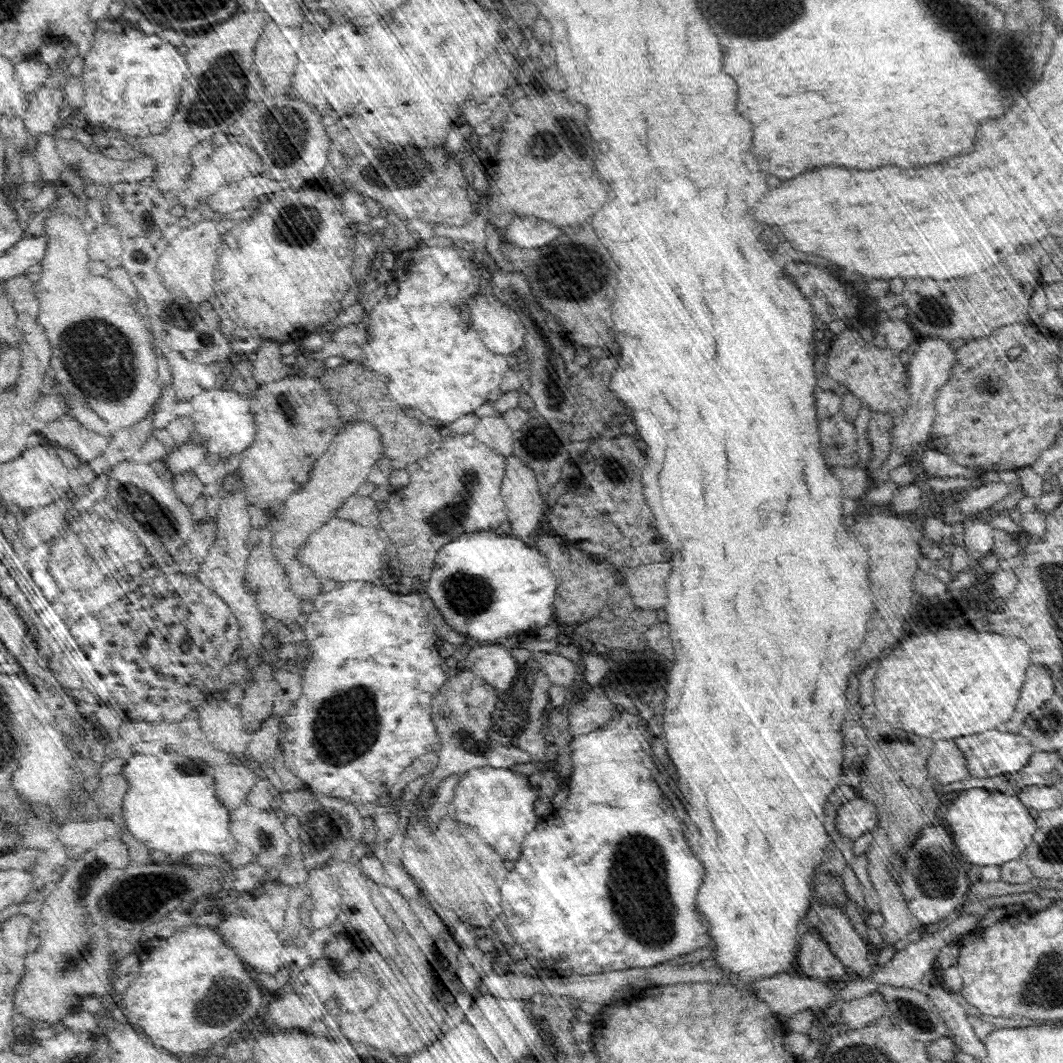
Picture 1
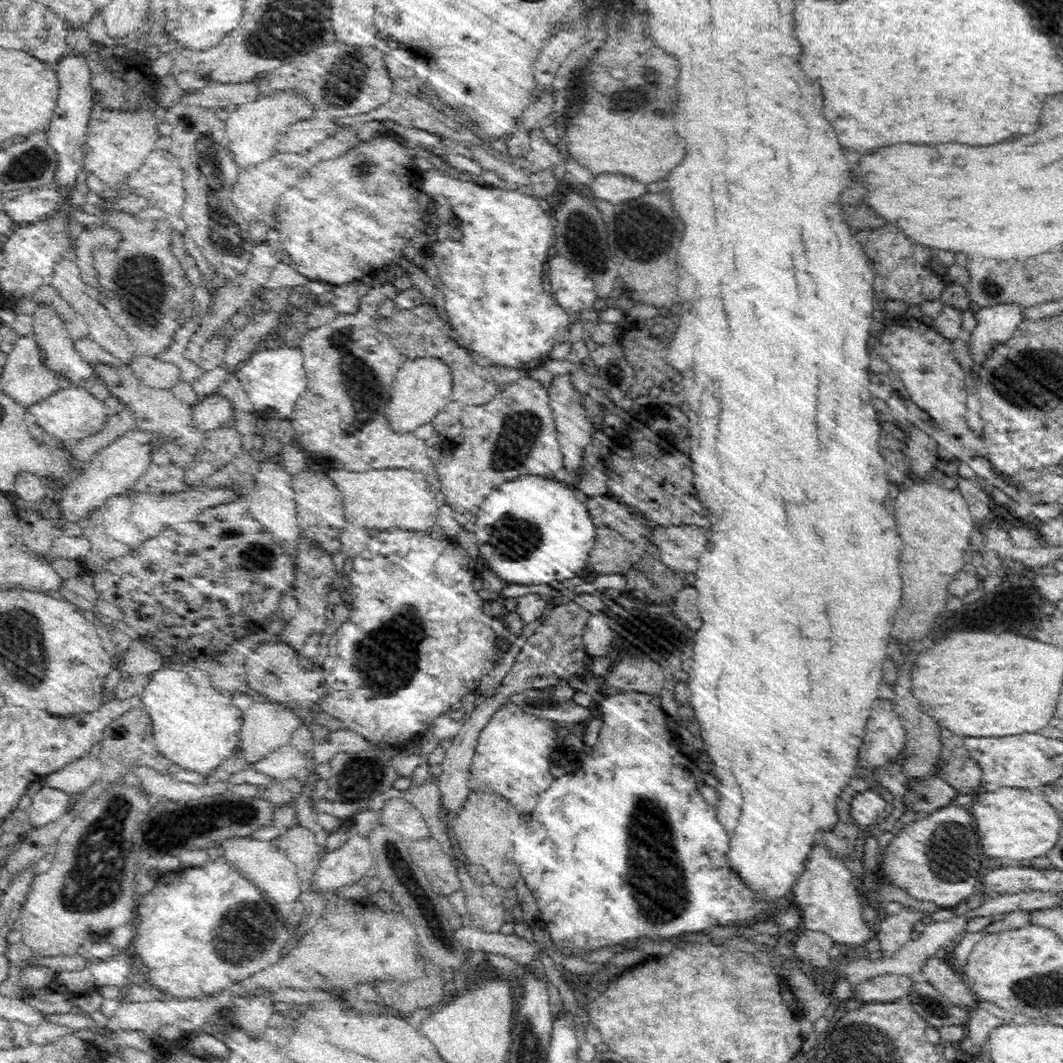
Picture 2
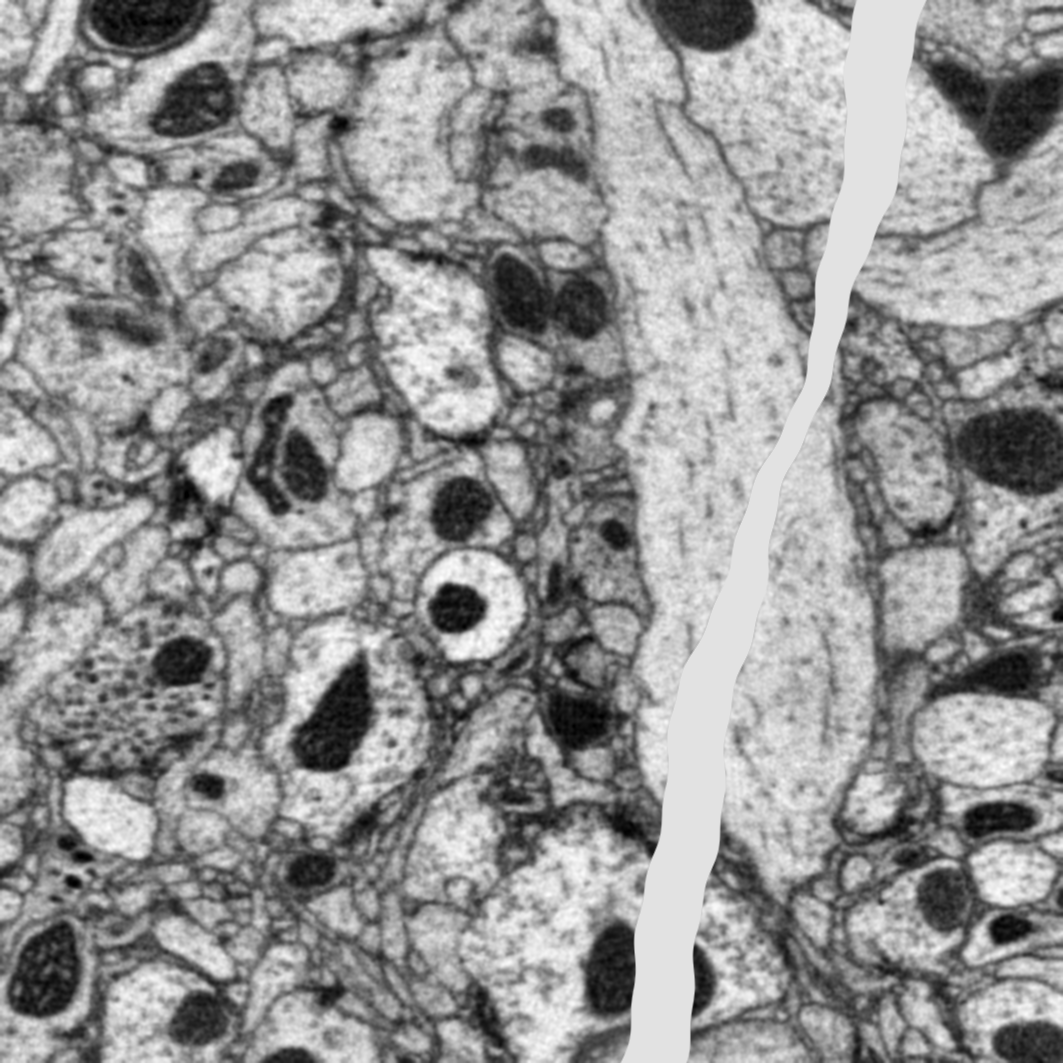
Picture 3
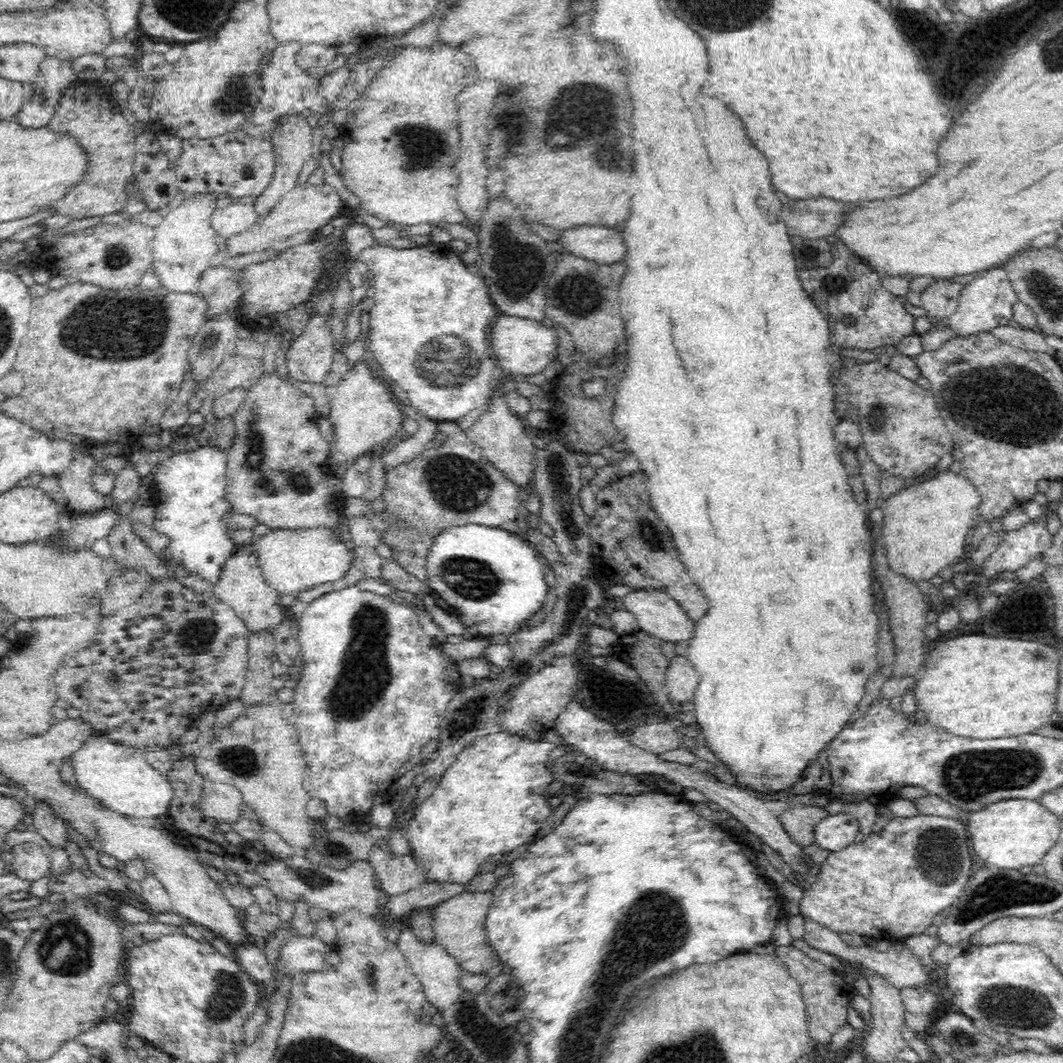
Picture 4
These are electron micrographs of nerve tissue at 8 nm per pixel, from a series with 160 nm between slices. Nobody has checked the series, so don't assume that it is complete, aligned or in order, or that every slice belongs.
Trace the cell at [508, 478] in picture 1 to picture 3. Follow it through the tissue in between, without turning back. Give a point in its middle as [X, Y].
[507, 469]

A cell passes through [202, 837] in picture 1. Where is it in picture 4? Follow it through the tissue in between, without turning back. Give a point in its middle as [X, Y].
[116, 775]

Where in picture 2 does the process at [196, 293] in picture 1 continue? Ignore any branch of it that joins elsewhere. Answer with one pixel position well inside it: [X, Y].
[257, 188]

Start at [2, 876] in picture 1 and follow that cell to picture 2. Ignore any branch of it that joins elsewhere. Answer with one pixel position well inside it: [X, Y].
[48, 805]

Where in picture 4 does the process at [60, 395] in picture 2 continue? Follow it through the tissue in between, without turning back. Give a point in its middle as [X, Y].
[25, 514]

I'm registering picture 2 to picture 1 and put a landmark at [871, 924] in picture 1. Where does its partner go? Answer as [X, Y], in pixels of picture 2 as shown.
[884, 902]

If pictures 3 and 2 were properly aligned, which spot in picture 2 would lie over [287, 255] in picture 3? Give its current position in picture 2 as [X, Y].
[359, 185]

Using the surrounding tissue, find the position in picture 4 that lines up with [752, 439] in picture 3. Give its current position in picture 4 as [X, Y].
[759, 404]

